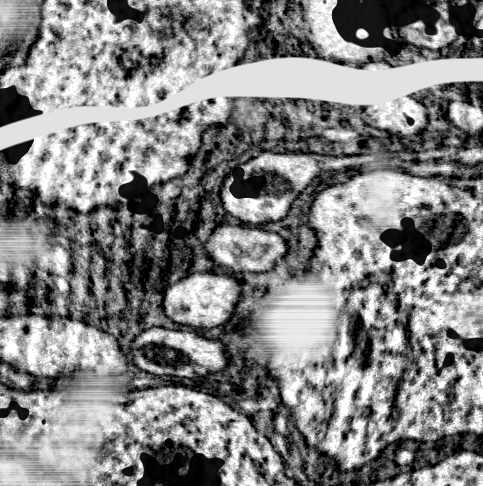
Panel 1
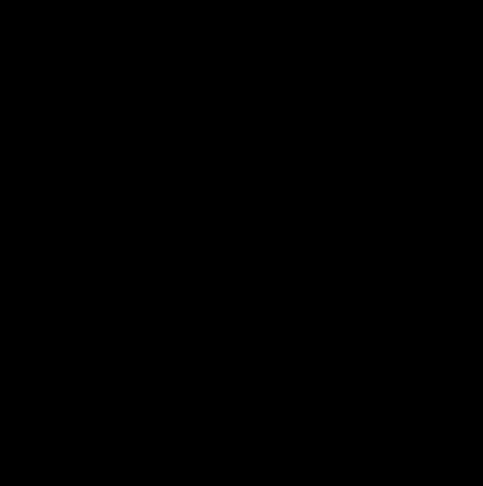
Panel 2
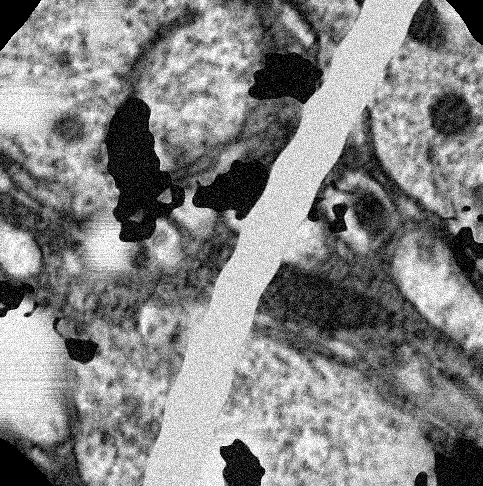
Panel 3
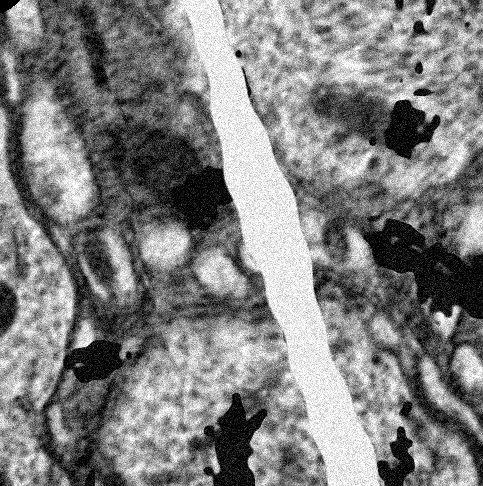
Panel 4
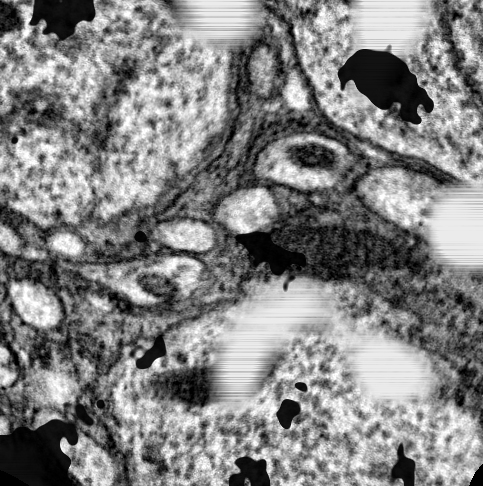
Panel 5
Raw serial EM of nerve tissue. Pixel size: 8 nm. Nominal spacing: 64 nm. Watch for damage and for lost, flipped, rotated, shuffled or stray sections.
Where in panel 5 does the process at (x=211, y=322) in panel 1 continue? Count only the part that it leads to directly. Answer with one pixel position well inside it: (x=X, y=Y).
(x=246, y=211)

